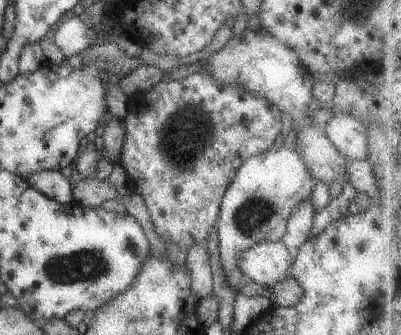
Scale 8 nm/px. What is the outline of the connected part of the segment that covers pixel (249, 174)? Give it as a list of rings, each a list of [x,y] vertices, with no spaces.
[[[296,144],[272,146],[242,163],[222,198],[217,220],[220,262],[230,287],[238,290],[246,282],[238,269],[238,255],[256,243],[281,240],[287,230],[288,217],[298,203],[312,194],[315,183]]]

